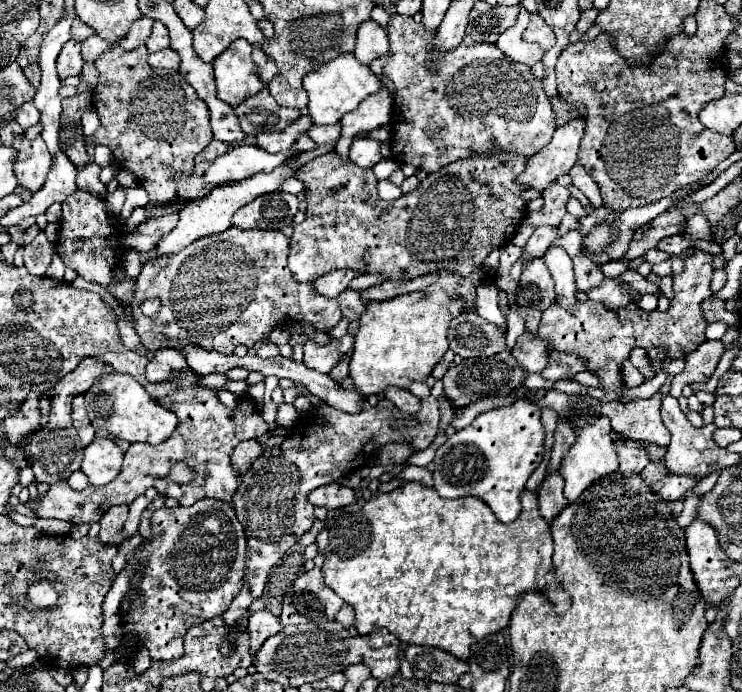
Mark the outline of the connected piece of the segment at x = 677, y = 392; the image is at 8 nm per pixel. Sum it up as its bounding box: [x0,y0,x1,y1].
[669,341,722,398]

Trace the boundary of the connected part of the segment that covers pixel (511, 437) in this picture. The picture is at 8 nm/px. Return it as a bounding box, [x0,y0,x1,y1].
[434,399,544,523]

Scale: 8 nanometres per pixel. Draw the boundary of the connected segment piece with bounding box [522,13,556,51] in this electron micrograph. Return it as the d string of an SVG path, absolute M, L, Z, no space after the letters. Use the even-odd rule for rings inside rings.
M536 13L530 15L530 23L528 27L524 29L522 33L522 39L528 41L528 43L536 43L540 45L544 51L552 49L556 45L556 37L554 37L554 31L544 23L544 19Z

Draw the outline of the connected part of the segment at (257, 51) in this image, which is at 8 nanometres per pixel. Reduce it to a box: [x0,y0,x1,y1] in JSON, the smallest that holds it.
[252,47,278,83]

